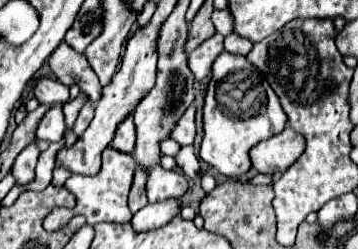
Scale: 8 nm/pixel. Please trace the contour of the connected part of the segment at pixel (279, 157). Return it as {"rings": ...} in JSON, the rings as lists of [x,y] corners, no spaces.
{"rings":[[[286,127],[286,131],[280,135],[260,141],[256,147],[252,147],[252,167],[268,175],[282,173],[304,153],[304,145],[304,135],[296,133],[292,127]]]}

